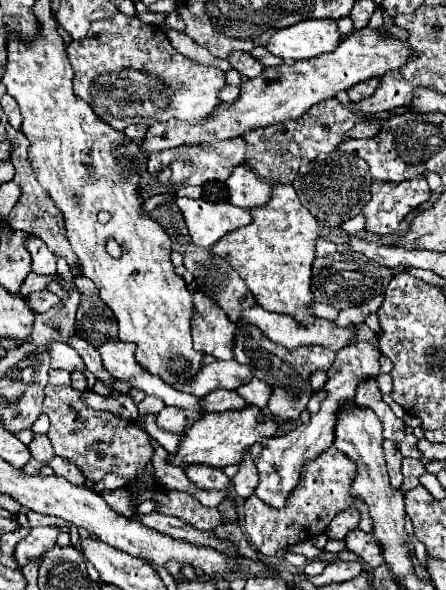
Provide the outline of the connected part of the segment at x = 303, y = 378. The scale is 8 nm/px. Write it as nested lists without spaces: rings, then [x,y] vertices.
[[[245,325],[243,331],[237,331],[235,335],[235,359],[251,367],[257,379],[267,381],[273,387],[273,395],[267,405],[271,415],[279,421],[291,421],[291,419],[299,419],[301,411],[307,407],[313,395],[313,389],[309,385],[309,375],[319,369],[329,369],[335,361],[335,351],[321,345],[287,349],[267,339],[255,325]]]

